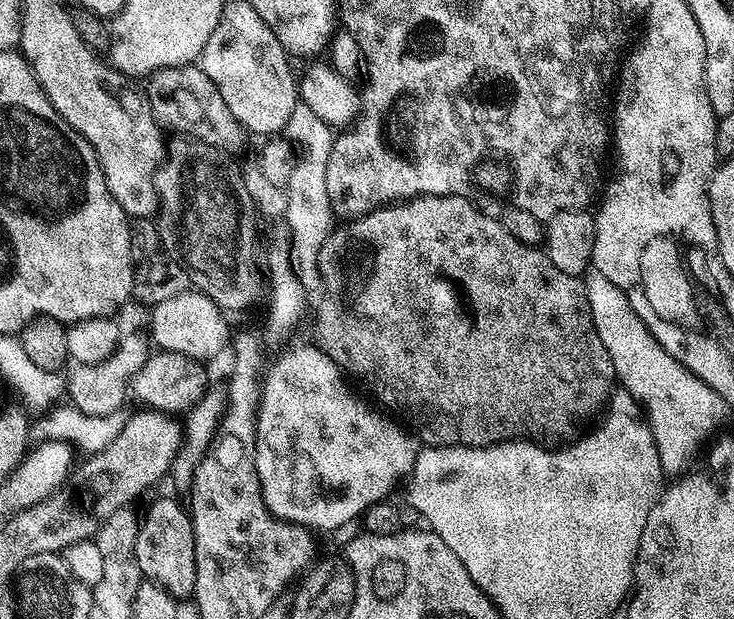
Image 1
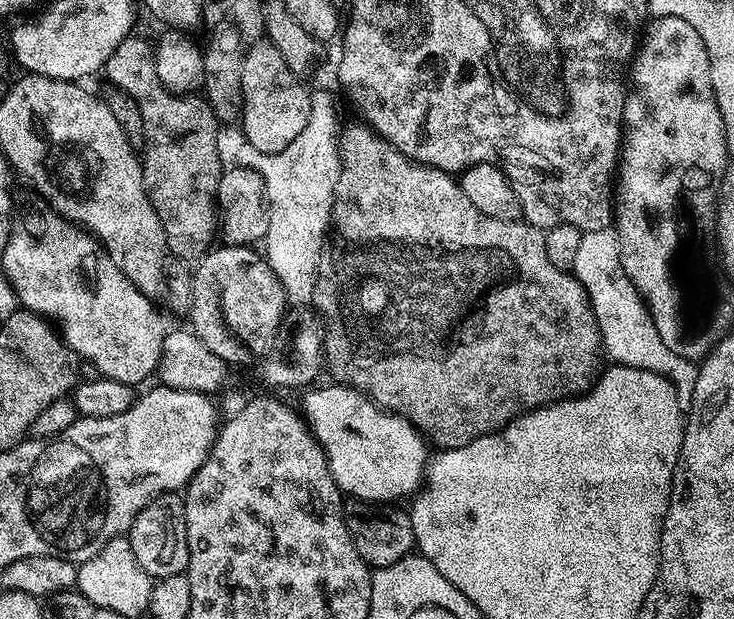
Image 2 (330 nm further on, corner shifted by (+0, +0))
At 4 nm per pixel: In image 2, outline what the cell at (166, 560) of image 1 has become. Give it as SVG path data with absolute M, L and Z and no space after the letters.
M179 491L161 492L144 507L134 518L134 522L126 533L130 546L134 550L134 558L138 558L138 566L146 570L149 576L179 576L188 570L188 539L186 538L186 510L184 498Z

